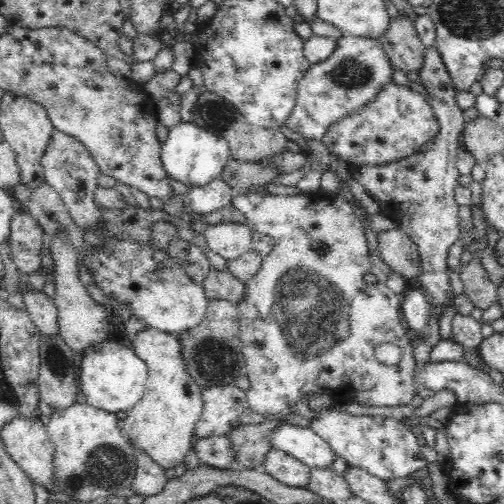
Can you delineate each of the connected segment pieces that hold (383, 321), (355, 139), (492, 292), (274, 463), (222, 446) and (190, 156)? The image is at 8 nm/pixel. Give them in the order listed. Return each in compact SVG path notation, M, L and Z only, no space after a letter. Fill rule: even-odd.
M238 192L234 196L234 206L246 216L246 226L254 234L268 234L274 238L274 250L264 256L260 272L246 282L244 298L238 302L240 340L242 352L248 360L250 378L250 388L246 392L248 408L284 422L286 416L292 414L290 406L306 394L312 394L312 400L326 394L338 406L352 402L370 408L410 406L418 396L418 390L412 378L412 372L416 370L412 334L406 330L402 320L404 296L394 294L386 286L386 280L394 270L380 258L378 252L374 258L368 254L362 222L348 202L342 196L270 194L264 198L258 194ZM366 272L376 276L374 284L364 280ZM388 342L400 346L404 354L404 358L394 366L386 366L374 356L376 346Z
M392 80L380 86L380 94L376 94L374 100L364 104L360 110L354 110L346 118L334 122L324 134L322 142L330 154L344 158L350 168L358 170L362 166L384 166L400 162L402 158L418 154L434 142L438 132L440 122L428 98L420 92L414 92L414 88L396 84Z
M478 252L476 258L470 262L470 266L464 270L462 274L462 282L466 286L466 296L472 300L474 308L480 310L490 310L490 306L494 306L498 300L498 288L490 282L488 272L482 268L480 260L478 260Z
M280 450L268 452L266 462L264 462L264 472L286 486L304 488L304 490L308 490L308 484L312 478L312 468L308 468L300 460L288 456Z
M214 436L214 438L196 438L194 448L192 448L200 460L200 464L210 466L210 468L220 468L220 470L232 470L238 468L236 462L232 460L230 452L230 442L226 436Z
M182 122L174 128L170 128L168 140L162 144L162 162L164 162L164 168L170 174L170 178L184 182L188 188L206 186L212 180L222 176L226 160L230 158L228 152L230 152L230 146L224 138L214 136L212 132L208 132L206 128L202 128L194 122Z

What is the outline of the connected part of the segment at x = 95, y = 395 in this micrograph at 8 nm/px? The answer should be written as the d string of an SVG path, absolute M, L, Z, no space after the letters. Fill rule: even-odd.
M104 340L98 346L90 346L82 356L80 370L82 370L80 384L82 384L84 396L88 398L84 400L88 406L116 414L120 410L130 412L140 400L144 400L146 384L148 384L148 366L128 346L120 346L110 340Z

